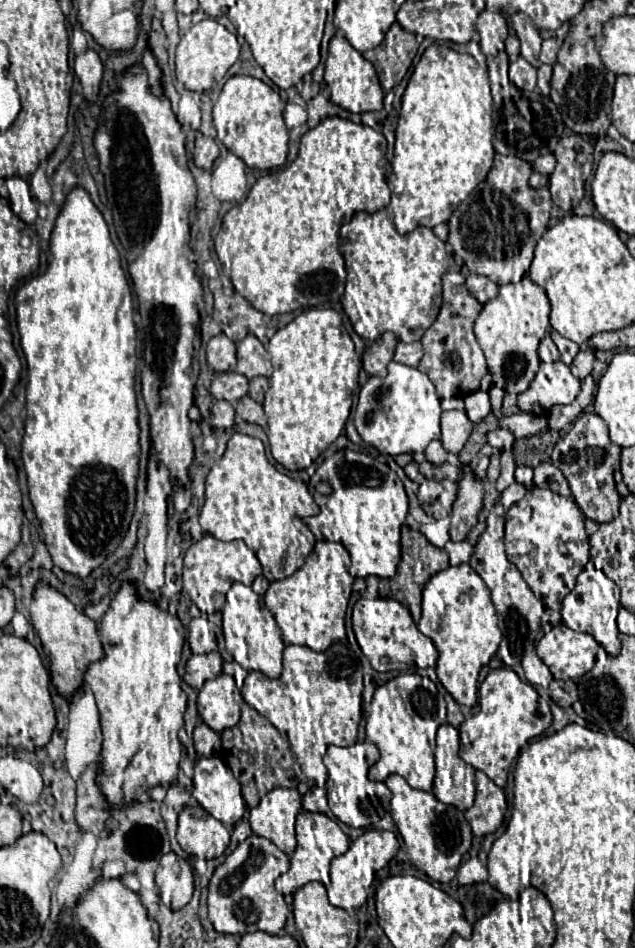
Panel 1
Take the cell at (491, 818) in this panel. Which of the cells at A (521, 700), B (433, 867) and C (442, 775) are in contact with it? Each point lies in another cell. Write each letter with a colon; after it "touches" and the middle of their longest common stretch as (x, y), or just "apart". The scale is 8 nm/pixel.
A: touches (490, 779)
B: touches (469, 825)
C: touches (474, 792)

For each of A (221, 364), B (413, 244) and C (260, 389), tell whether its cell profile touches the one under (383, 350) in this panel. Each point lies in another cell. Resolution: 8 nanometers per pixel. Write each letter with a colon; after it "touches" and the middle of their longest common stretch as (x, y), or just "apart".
A: apart
B: touches (384, 333)
C: apart

